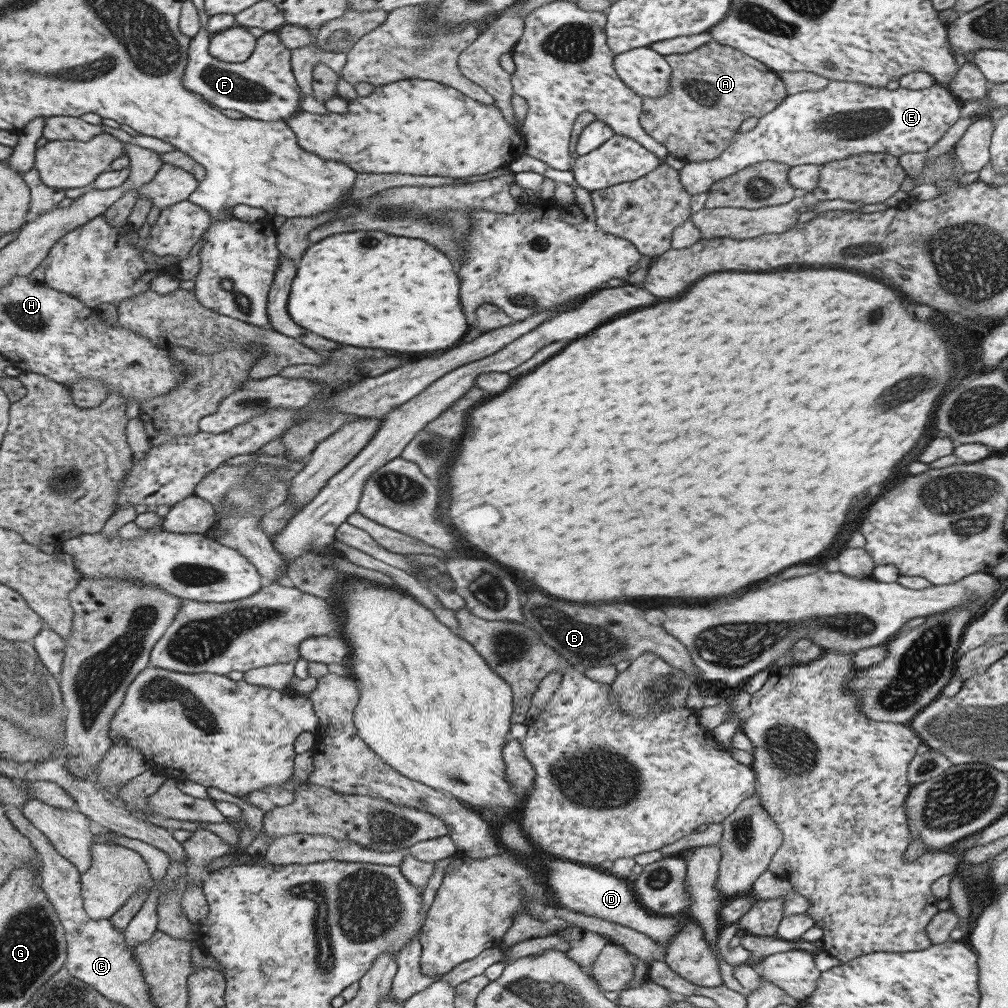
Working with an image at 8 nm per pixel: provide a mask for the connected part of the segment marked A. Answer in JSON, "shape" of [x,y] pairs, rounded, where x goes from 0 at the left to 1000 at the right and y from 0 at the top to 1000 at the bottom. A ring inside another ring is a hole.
{"shape":[[[698,43],[680,54],[659,56],[665,66],[664,87],[654,96],[638,96],[634,123],[642,134],[674,159],[705,159],[724,143],[737,119],[755,117],[779,96],[779,81],[752,60],[724,47]]]}

